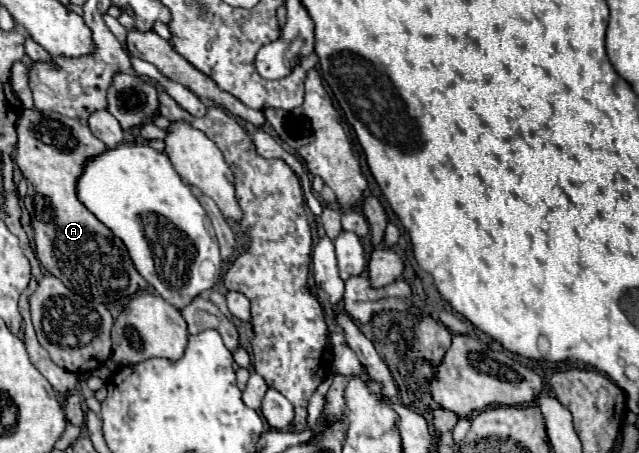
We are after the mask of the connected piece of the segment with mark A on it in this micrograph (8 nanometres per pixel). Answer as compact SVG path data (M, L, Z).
M22 110L16 122L16 164L28 182L24 206L32 218L36 256L40 264L58 280L62 280L78 296L110 304L120 298L144 290L148 282L134 268L124 244L116 238L76 196L76 178L84 162L106 150L106 144L92 136L90 128L80 120L58 112L42 114L38 110Z

